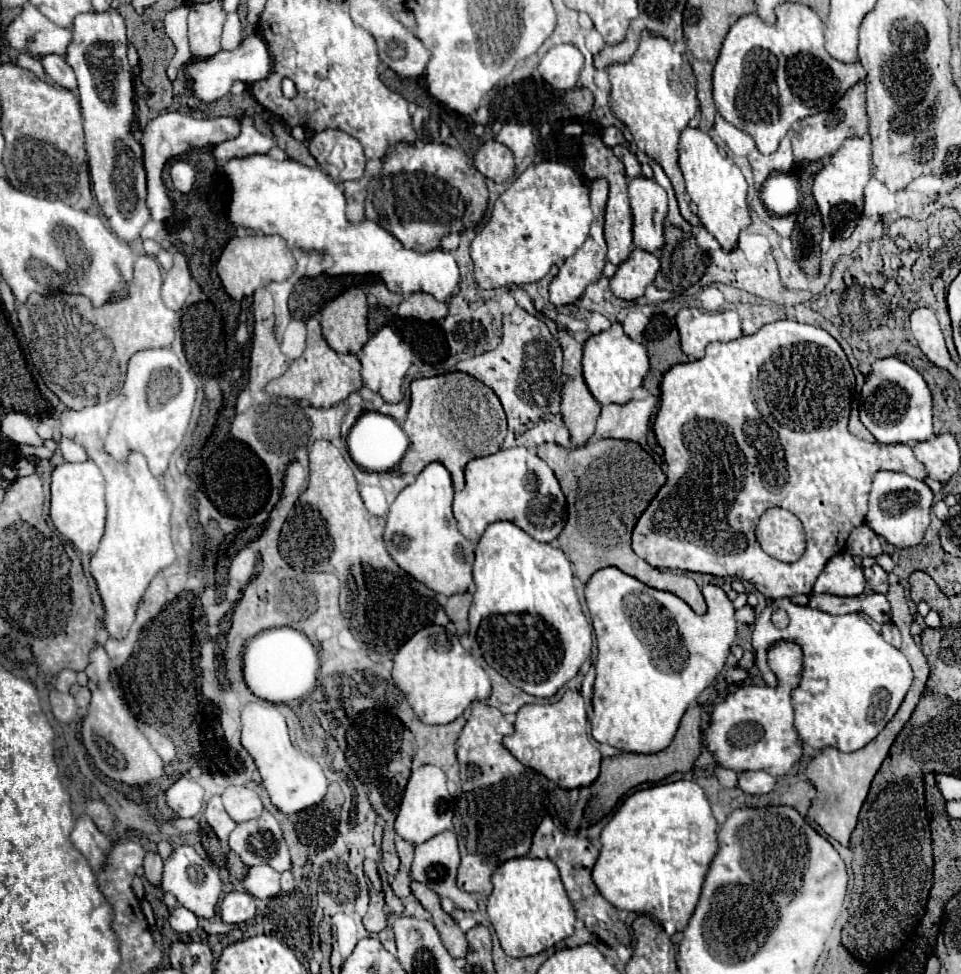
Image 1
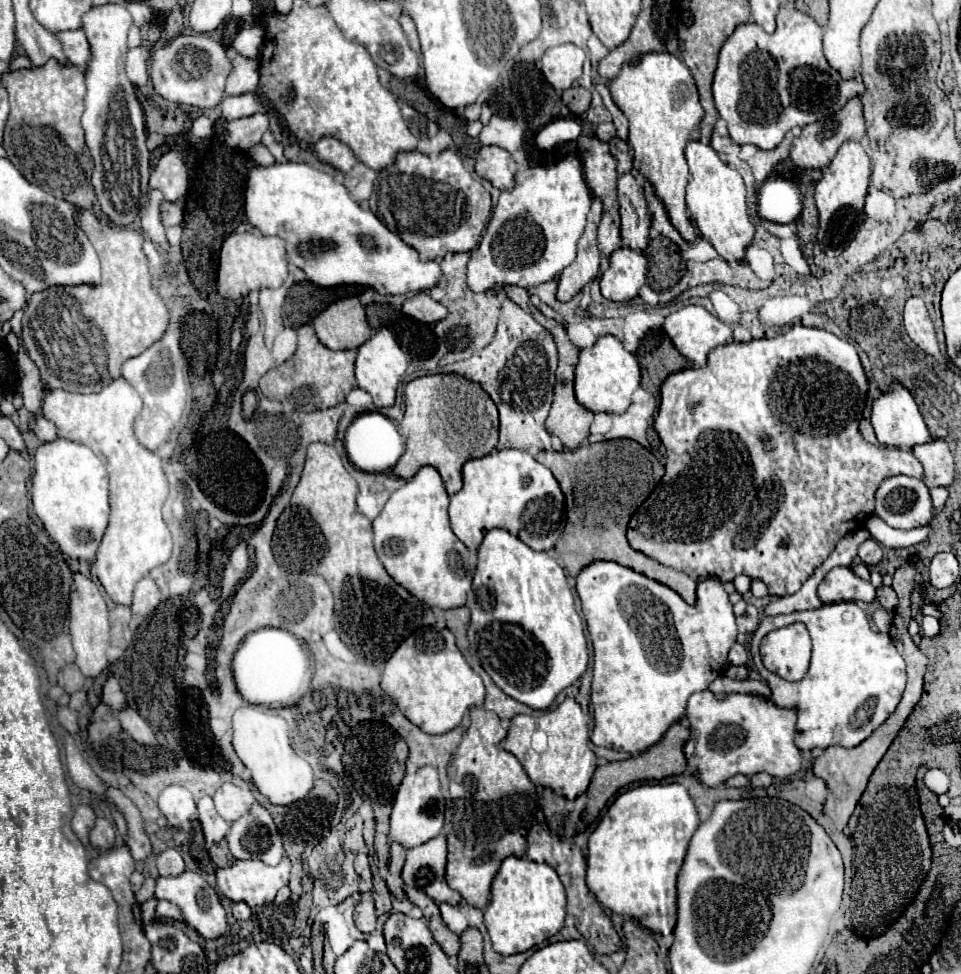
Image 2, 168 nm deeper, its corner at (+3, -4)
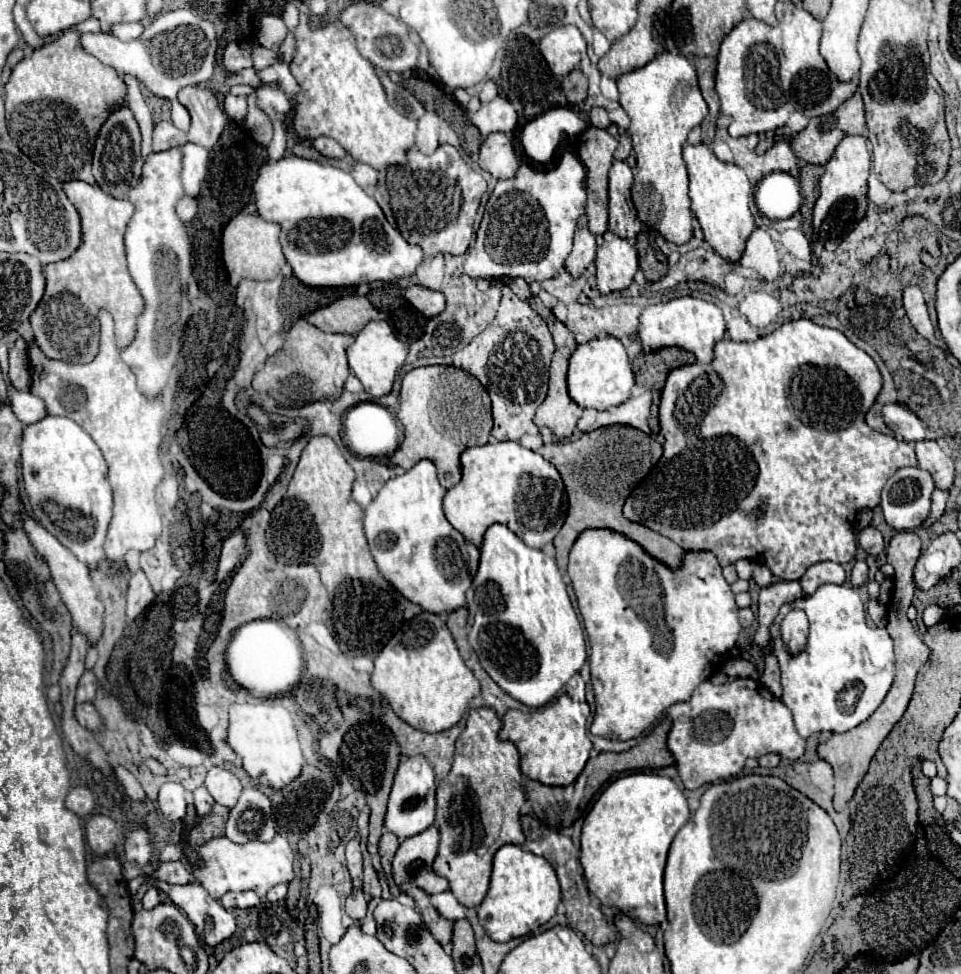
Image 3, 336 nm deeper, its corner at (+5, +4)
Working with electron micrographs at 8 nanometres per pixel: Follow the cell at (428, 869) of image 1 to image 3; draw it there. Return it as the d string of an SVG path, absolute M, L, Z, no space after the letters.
M430 826L430 830L424 830L414 838L406 838L392 860L396 882L412 882L428 894L446 892L450 888L448 880L432 870L438 854L438 840L440 832L436 826Z

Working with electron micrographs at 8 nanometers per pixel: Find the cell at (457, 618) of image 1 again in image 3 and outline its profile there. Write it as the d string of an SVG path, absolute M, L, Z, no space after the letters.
M456 608L454 612L450 612L446 616L446 624L452 632L452 638L456 640L456 646L460 650L462 658L470 656L470 644L468 644L468 634L466 634L466 618L468 618L466 608Z

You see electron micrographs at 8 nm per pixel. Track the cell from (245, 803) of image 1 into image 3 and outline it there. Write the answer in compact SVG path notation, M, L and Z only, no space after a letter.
M212 768L206 776L206 788L212 798L226 808L234 808L242 792L240 780L228 768Z

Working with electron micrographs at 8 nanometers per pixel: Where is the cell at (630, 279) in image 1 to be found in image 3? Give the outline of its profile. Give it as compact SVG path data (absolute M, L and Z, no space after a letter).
M606 232L596 254L596 268L600 292L622 292L632 284L638 270L638 252L628 240Z

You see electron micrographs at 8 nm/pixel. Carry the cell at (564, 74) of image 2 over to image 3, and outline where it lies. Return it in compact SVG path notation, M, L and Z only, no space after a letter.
M564 26L540 40L540 54L544 56L548 68L558 76L566 76L580 68L580 62L587 56L587 46L578 28Z

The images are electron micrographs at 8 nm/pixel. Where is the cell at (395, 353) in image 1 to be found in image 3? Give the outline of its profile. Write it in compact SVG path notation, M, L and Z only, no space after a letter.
M376 320L376 322L368 322L362 328L362 332L356 336L356 342L348 348L348 364L350 364L350 370L354 372L354 376L364 384L364 390L372 398L380 398L392 390L396 370L398 370L398 366L404 364L406 354L408 354L408 344L400 342L394 336L394 332L386 320Z

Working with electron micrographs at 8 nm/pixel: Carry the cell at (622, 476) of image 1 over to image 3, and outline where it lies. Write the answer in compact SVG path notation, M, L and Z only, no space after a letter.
M606 426L586 432L582 438L574 442L544 444L538 452L558 468L568 494L568 516L558 536L554 538L556 562L562 572L566 572L568 554L576 538L590 528L608 528L620 532L628 540L638 542L646 550L646 554L660 560L668 568L678 570L682 566L684 550L678 544L670 542L668 538L662 538L660 534L654 534L652 530L646 530L646 526L626 522L626 518L622 516L622 506L630 492L662 458L660 442L652 440L648 434L640 430L634 430L632 426Z

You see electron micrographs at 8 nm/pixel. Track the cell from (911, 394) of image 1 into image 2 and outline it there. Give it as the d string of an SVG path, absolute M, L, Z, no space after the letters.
M894 384L890 392L882 394L874 404L872 404L872 426L876 430L878 442L884 446L894 446L900 450L910 450L916 444L926 444L930 442L930 432L922 420L922 414L918 412L918 406L912 398L912 394L902 386L902 384Z

